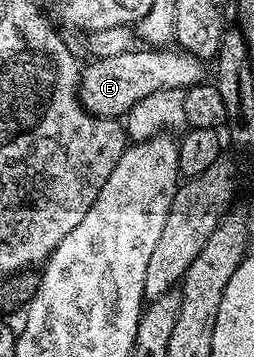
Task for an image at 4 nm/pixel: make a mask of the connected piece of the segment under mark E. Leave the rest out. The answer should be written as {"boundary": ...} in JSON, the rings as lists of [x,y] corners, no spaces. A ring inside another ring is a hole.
{"boundary":[[[134,47],[128,53],[111,59],[96,58],[93,65],[81,69],[79,96],[84,109],[95,117],[120,118],[129,108],[147,95],[155,95],[161,89],[181,89],[200,85],[206,80],[203,61],[177,47]]]}

